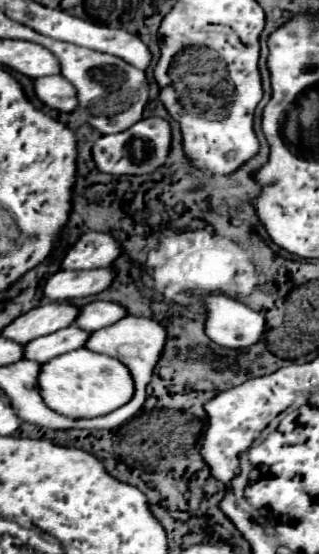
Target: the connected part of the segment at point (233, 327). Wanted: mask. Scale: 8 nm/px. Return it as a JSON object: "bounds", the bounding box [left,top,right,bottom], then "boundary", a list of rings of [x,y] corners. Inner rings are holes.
{"bounds":[205,297,265,349],"boundary":[[[207,297],[205,333],[221,347],[241,349],[255,345],[265,331],[265,317],[251,307],[225,297]]]}

